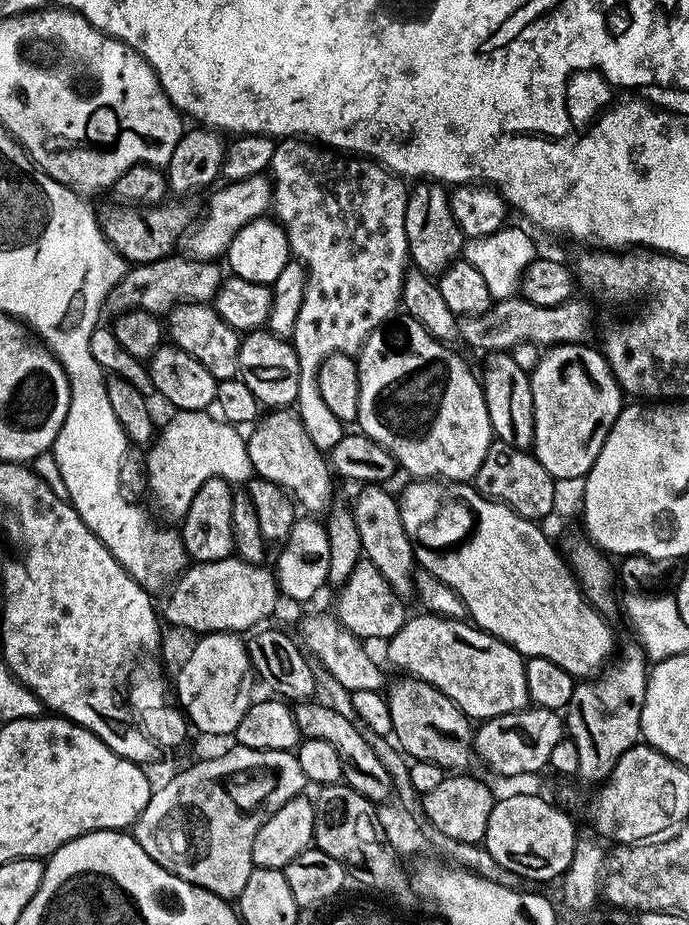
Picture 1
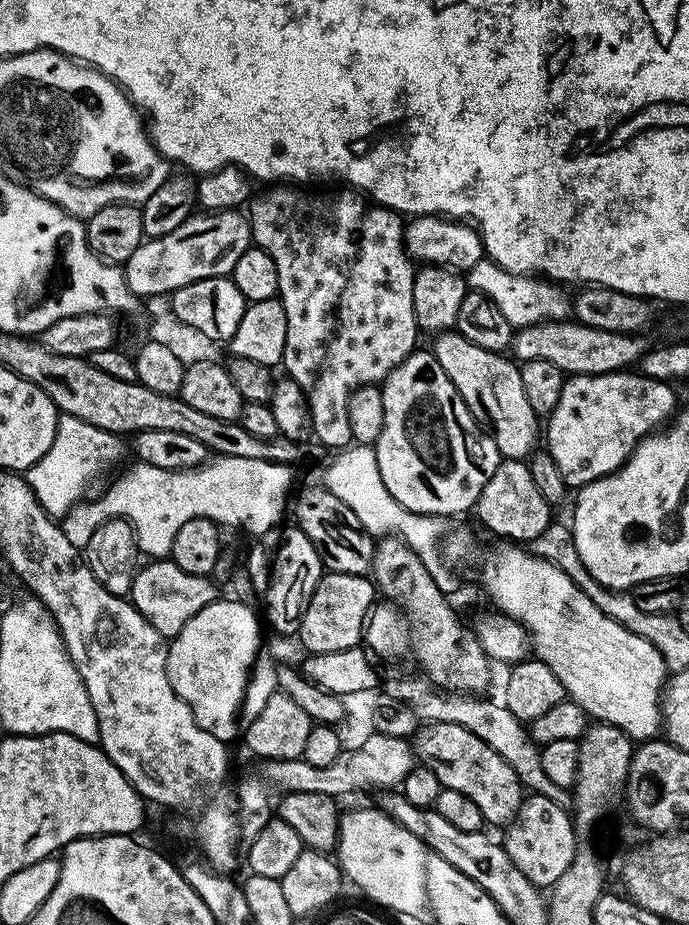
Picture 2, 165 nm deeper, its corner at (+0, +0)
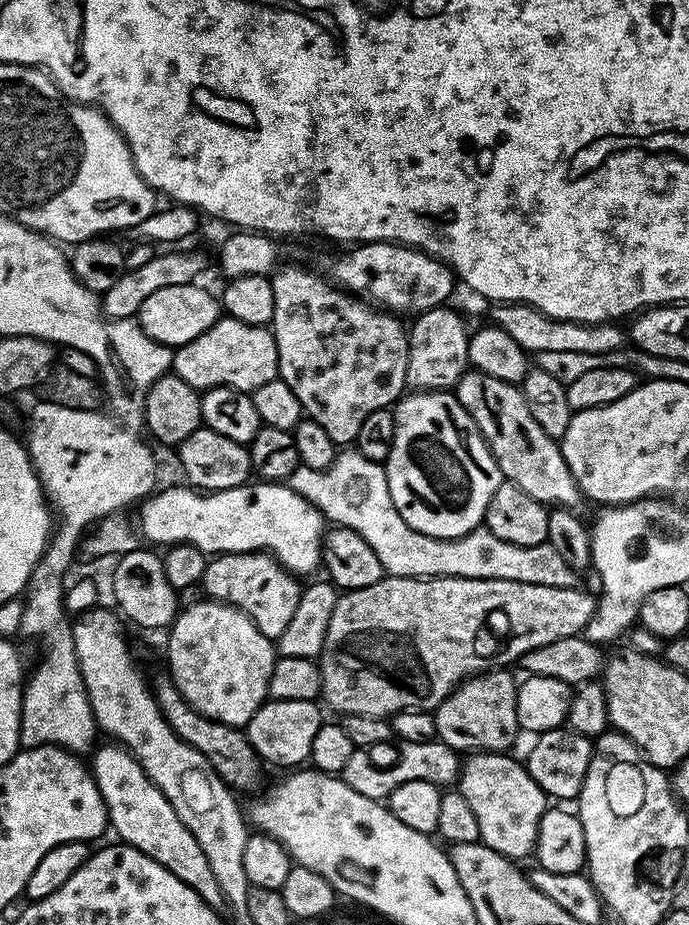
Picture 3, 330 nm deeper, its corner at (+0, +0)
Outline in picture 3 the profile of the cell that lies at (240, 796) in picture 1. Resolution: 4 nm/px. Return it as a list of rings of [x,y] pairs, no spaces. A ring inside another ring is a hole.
[[[435,739],[422,743],[403,741],[399,746],[401,747],[400,758],[392,766],[386,768],[372,762],[369,756],[370,752],[367,749],[353,749],[349,761],[346,762],[346,766],[340,773],[341,779],[352,790],[362,794],[363,797],[379,801],[387,799],[387,796],[404,782],[424,780],[448,786],[448,783],[457,781],[462,764],[456,750],[449,747],[445,742]]]

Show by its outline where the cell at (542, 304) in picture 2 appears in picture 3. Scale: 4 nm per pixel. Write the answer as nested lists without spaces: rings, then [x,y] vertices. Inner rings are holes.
[[[519,302],[493,305],[489,319],[500,327],[522,348],[535,354],[540,351],[604,353],[627,345],[627,333],[613,323],[593,325],[570,323],[568,320],[552,320],[534,307]],[[620,328],[620,329],[619,329]]]

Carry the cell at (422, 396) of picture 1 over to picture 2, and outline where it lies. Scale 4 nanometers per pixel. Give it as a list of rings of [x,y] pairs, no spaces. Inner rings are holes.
[[[411,352],[384,379],[380,393],[386,415],[382,422],[382,434],[378,434],[374,447],[386,490],[390,490],[390,494],[399,504],[406,506],[406,510],[420,516],[449,518],[459,512],[471,513],[478,502],[478,494],[482,494],[482,486],[490,482],[490,474],[498,470],[502,457],[491,435],[484,433],[483,436],[476,429],[473,409],[468,408],[454,383],[446,376],[446,371],[439,366],[434,352]]]

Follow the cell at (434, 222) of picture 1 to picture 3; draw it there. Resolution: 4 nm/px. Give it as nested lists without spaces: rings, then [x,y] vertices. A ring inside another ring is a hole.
[[[441,306],[434,310],[426,310],[422,315],[415,317],[411,324],[407,329],[407,387],[433,394],[439,394],[443,388],[455,389],[456,384],[470,368],[468,362],[470,328],[464,325],[463,318],[452,309],[452,306]]]

